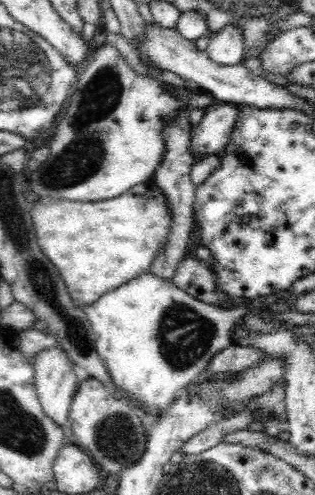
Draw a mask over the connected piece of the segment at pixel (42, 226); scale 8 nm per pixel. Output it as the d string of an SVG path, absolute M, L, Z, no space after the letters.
M154 175L142 183L133 185L122 195L110 201L78 202L78 201L50 201L38 199L32 202L32 218L38 244L45 256L54 263L72 301L83 308L98 301L99 297L126 285L130 281L149 273L154 259L168 246L168 235L172 227L172 210L166 202L166 194L154 182Z

